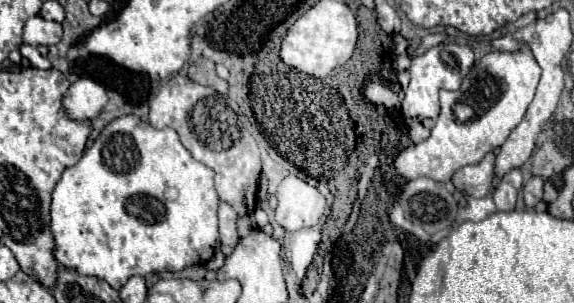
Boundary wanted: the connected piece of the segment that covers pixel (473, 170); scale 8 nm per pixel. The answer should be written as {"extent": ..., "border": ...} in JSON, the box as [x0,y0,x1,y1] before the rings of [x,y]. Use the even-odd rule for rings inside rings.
{"extent":[453,152,495,198],"border":[[[489,152],[479,164],[463,166],[461,170],[457,170],[453,176],[455,188],[467,196],[485,198],[493,190],[493,176],[495,176],[493,162],[495,154]]]}

